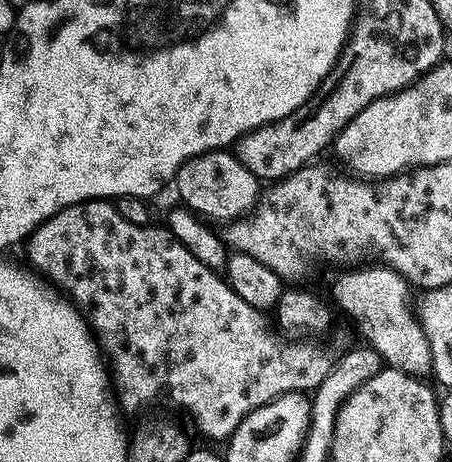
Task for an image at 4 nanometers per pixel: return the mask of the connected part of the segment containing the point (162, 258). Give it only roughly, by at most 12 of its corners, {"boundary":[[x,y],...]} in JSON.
{"boundary":[[112,201],[60,210],[32,265],[93,302],[127,393],[209,438],[333,366],[281,346],[218,271]]}

